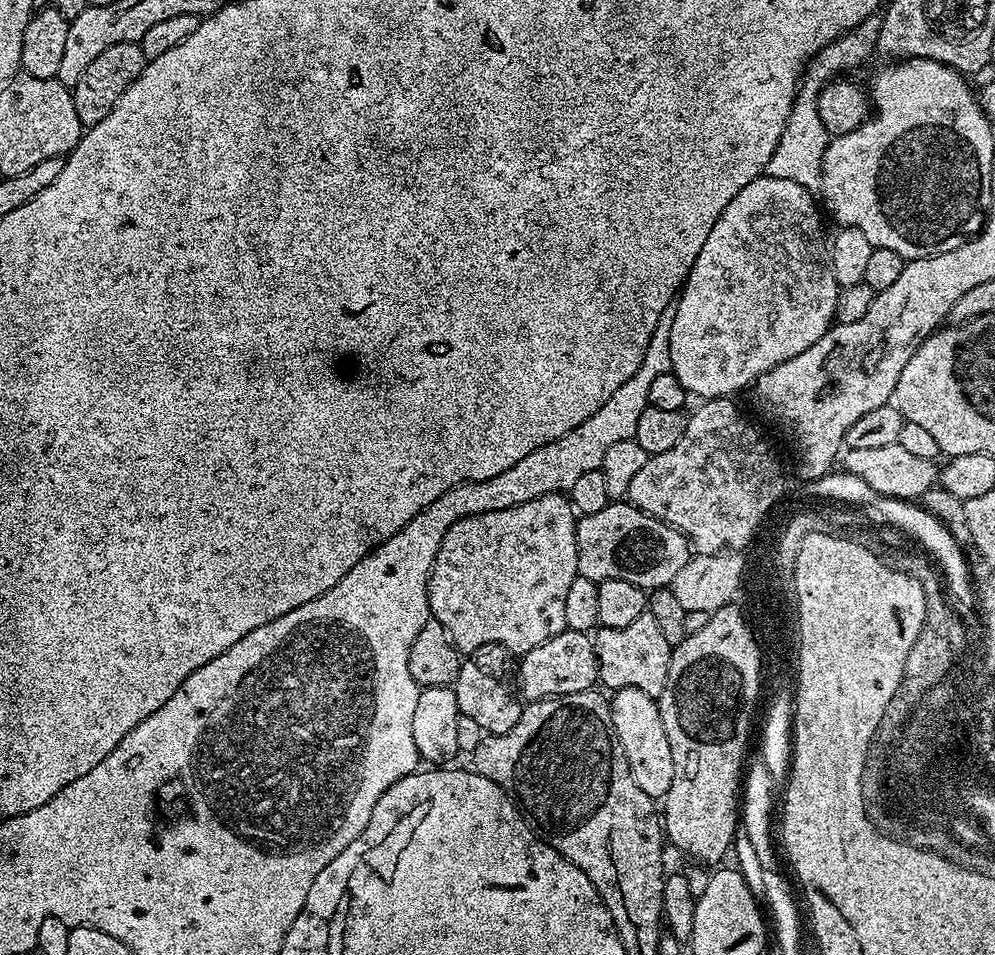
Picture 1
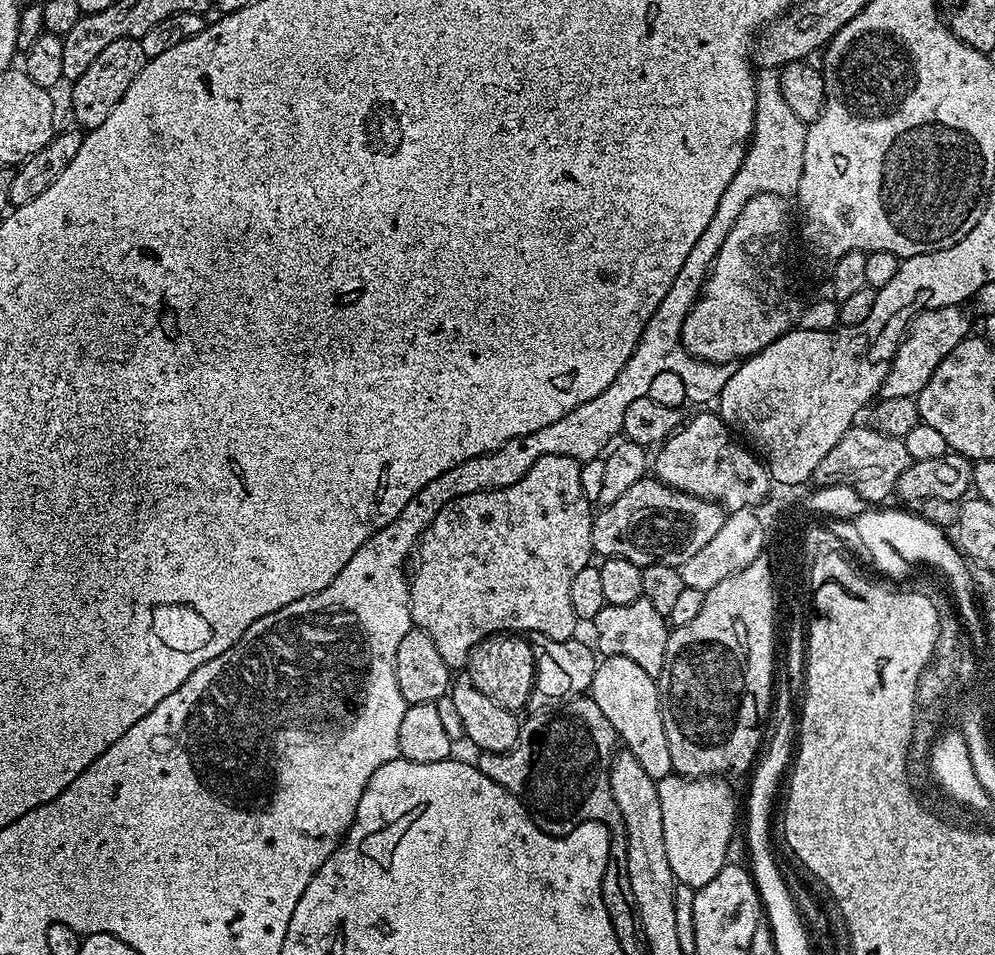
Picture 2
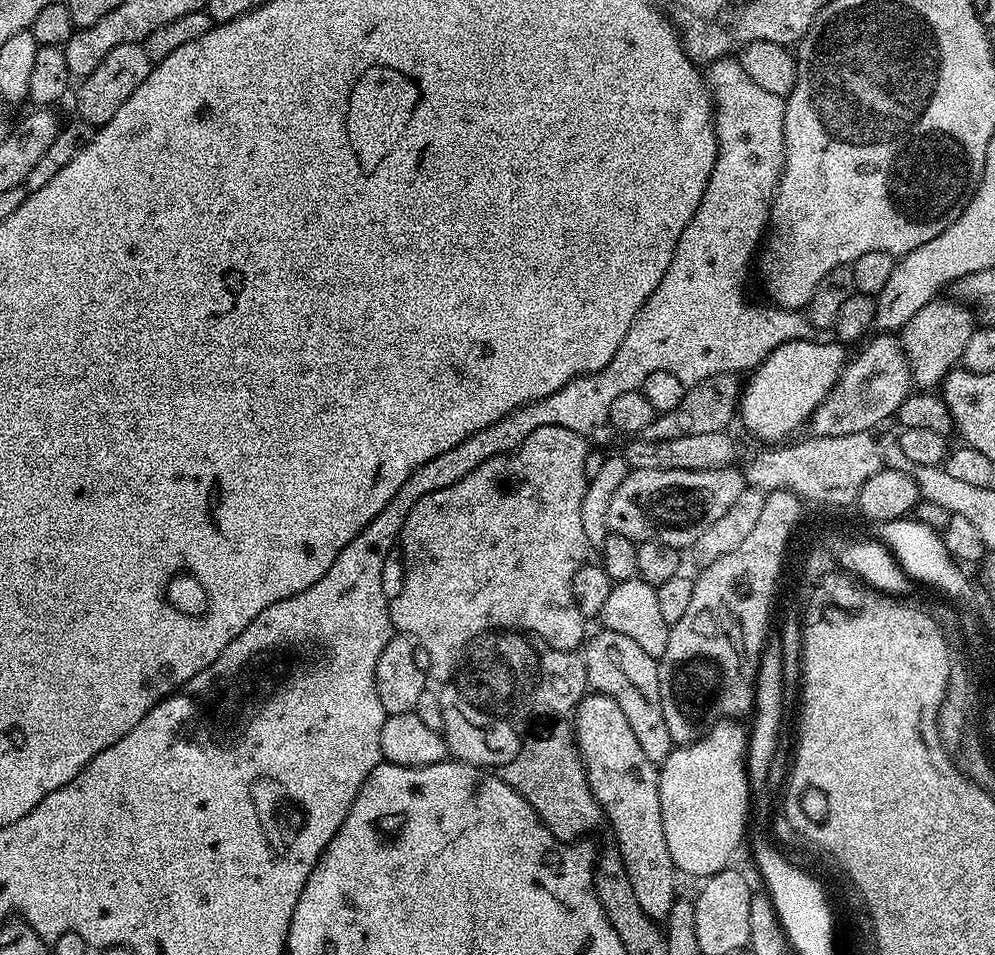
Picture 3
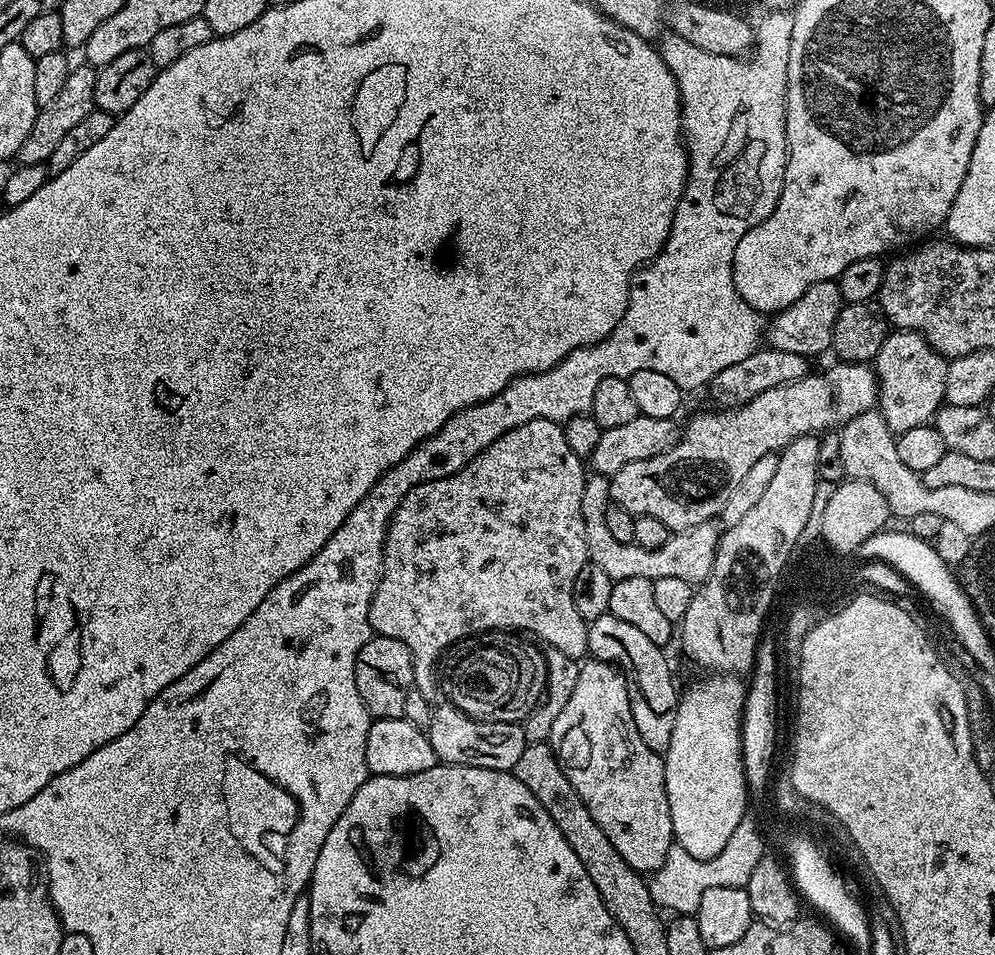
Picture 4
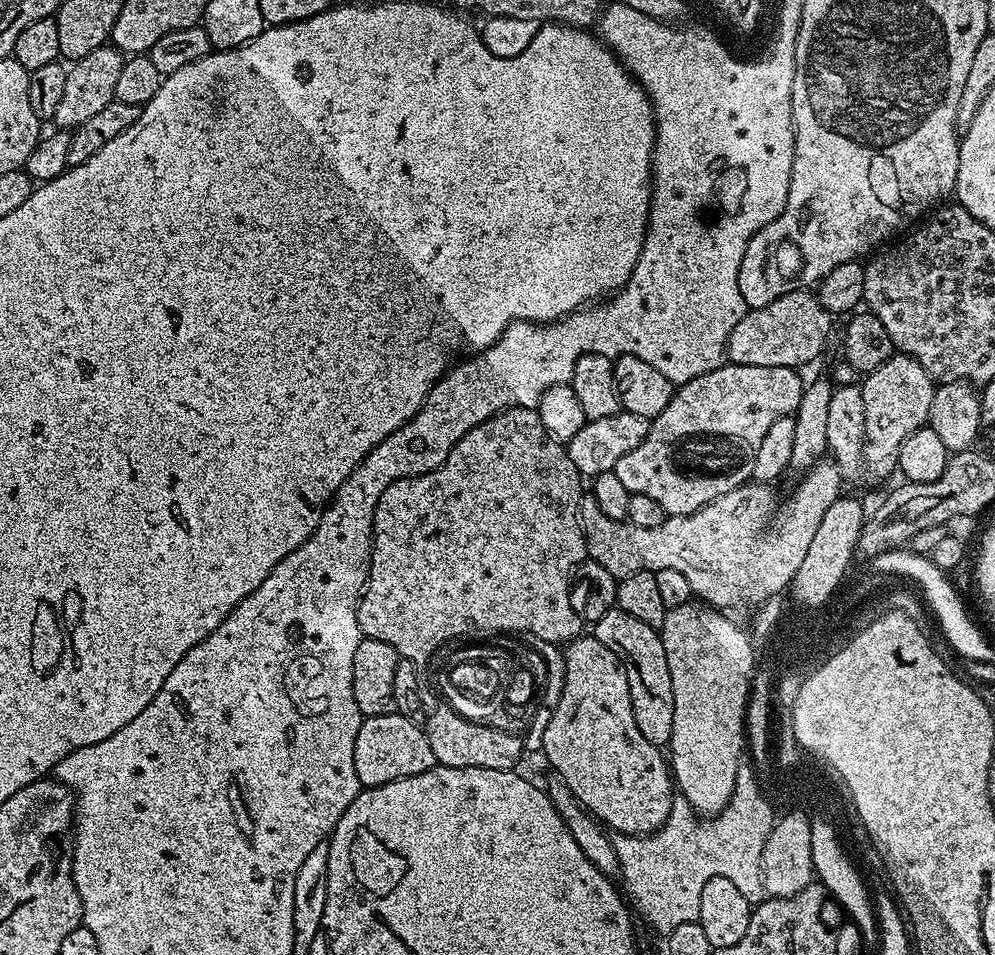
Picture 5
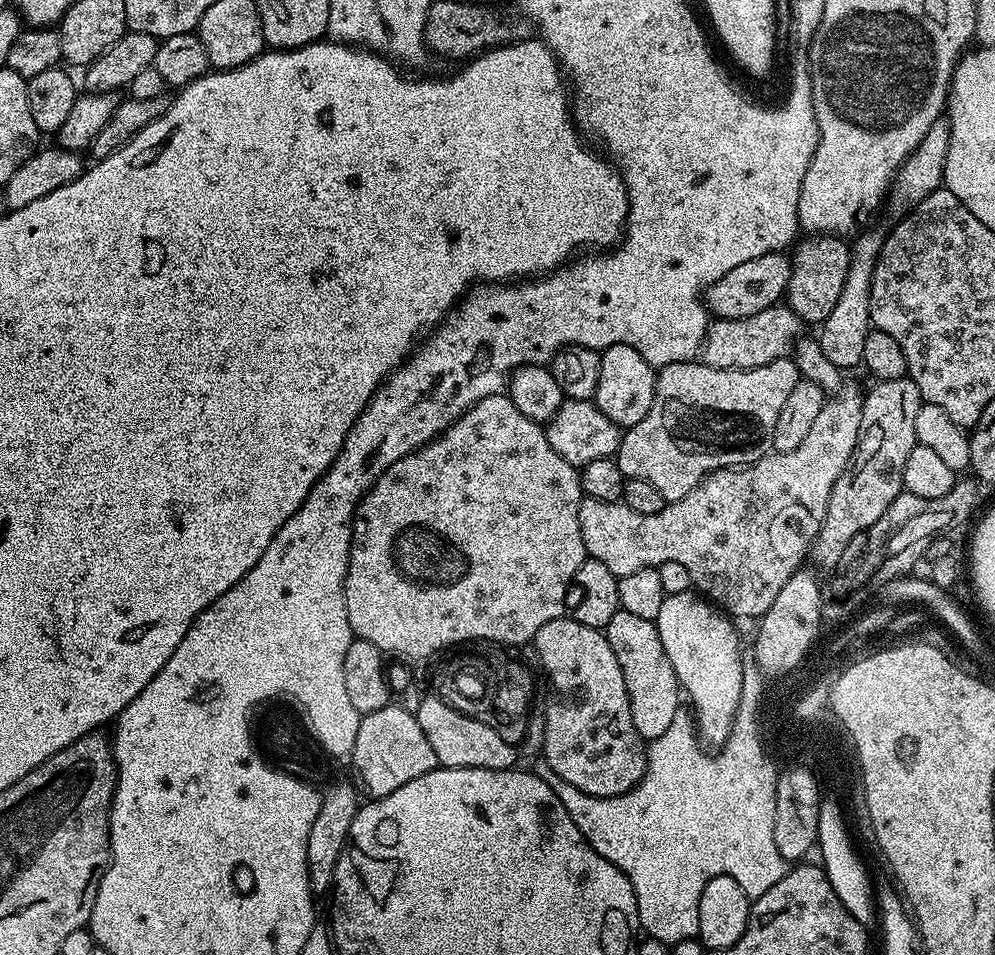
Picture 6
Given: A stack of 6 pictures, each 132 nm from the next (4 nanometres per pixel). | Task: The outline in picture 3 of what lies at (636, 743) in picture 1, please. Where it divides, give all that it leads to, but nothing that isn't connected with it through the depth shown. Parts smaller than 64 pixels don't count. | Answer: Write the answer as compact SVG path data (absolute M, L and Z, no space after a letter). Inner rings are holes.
M600 630L600 633L591 640L592 637L582 648L589 685L595 691L618 702L646 758L650 758L650 762L658 766L663 764L664 759L672 753L674 745L670 738L670 729L666 726L666 714L662 714L662 694L658 682L660 665L657 657L646 654L646 650L642 650L638 642L626 638L626 634Z

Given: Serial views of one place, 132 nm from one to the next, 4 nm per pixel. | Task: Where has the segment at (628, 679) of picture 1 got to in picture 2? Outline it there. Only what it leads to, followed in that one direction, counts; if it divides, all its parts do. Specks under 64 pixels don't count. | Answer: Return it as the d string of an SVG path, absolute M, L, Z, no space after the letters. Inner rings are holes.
M641 598L638 602L630 602L630 606L614 606L605 604L602 610L598 610L594 621L596 627L596 644L594 648L601 657L621 656L630 658L630 662L638 662L646 674L657 678L662 674L666 662L666 642L670 625L650 602Z

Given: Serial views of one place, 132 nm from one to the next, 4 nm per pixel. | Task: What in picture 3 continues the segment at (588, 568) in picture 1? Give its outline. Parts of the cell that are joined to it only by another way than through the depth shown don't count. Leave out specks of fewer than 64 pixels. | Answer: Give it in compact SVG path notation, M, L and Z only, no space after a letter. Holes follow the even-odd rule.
M725 466L710 470L642 470L629 471L610 498L608 531L630 538L636 545L657 540L671 548L691 549L692 544L734 502L746 487L739 467Z

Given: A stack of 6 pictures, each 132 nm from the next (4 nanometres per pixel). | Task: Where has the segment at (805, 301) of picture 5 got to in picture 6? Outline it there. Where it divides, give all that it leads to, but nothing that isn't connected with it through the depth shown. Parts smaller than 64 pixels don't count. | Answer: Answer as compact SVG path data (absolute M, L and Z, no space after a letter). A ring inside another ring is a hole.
M783 303L774 304L758 314L750 314L750 318L734 318L733 320L713 319L708 325L708 333L700 345L699 359L706 366L715 368L757 368L766 366L775 360L783 360L795 349L796 341L801 339L802 321L794 314L794 310Z

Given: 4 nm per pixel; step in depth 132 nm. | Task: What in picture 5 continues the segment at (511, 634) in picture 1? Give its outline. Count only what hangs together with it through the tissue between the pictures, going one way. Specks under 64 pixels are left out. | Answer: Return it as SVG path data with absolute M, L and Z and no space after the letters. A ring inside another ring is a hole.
M508 408L508 409L507 409L507 410L505 410L505 411L504 411L504 412L499 412L499 414L497 414L497 415L496 415L496 416L492 416L492 417L491 417L491 418L489 418L489 420L487 420L487 421L486 421L486 422L482 422L482 423L481 423L481 424L479 424L479 425L478 425L478 426L474 426L474 430L470 430L470 431L469 431L469 432L468 432L468 433L467 433L467 434L466 434L466 438L462 438L462 439L461 439L461 440L460 440L460 441L459 441L459 442L458 442L458 446L454 446L454 450L450 450L450 454L449 454L449 455L448 455L448 457L447 457L447 458L446 458L446 462L445 462L445 463L444 463L444 464L443 464L443 465L442 465L442 466L438 466L438 467L437 467L437 468L435 468L435 469L434 469L434 471L433 471L433 472L427 472L427 473L426 473L426 474L422 474L422 475L421 475L421 476L411 476L411 477L410 477L410 478L402 478L402 479L401 479L401 480L399 480L399 481L398 481L398 482L394 482L394 483L393 483L393 484L391 484L391 485L390 485L390 486L386 486L386 490L382 490L382 498L378 498L378 506L377 506L377 507L376 507L376 509L375 509L375 510L374 510L374 526L373 526L373 527L372 527L372 557L371 557L371 558L370 558L370 570L369 570L369 571L368 571L368 583L367 583L367 584L365 584L365 586L364 586L364 591L363 591L363 592L361 592L361 593L360 593L360 605L358 605L358 607L356 607L356 617L357 617L357 618L358 618L358 626L359 626L359 627L360 627L360 630L361 630L361 633L363 633L363 635L364 635L364 636L365 636L365 637L367 637L367 639L369 639L369 640L377 640L377 641L378 641L378 642L386 642L386 643L388 643L388 644L389 644L389 645L390 645L390 646L394 646L394 650L395 650L395 651L396 651L396 653L398 653L398 654L399 654L399 655L400 655L400 659L401 659L401 661L404 661L404 662L408 662L408 660L413 660L413 662L414 662L414 663L416 663L416 664L424 664L424 663L426 663L426 662L427 662L427 660L428 660L428 659L430 659L430 658L431 658L431 656L432 656L432 655L434 655L434 654L435 654L435 652L436 652L436 651L438 651L438 650L439 650L439 648L440 648L440 647L442 647L442 646L443 646L443 644L444 644L444 643L446 643L446 642L447 642L447 640L452 640L452 639L454 639L454 638L455 638L455 636L464 636L464 637L460 637L460 638L476 638L476 637L479 637L479 636L480 636L480 635L481 635L481 634L516 634L516 633L512 633L512 632L529 632L529 634L530 634L530 635L532 635L532 636L537 636L537 638L538 638L538 639L540 639L540 640L545 640L545 642L546 642L546 643L548 643L548 644L560 644L560 645L559 645L559 646L564 646L564 645L567 645L567 643L568 643L568 641L569 641L569 640L574 640L574 639L576 639L576 637L577 637L577 636L579 636L579 635L581 635L581 632L582 632L582 628L580 628L580 624L581 624L581 625L582 625L582 616L581 616L581 613L580 613L580 612L579 612L579 611L578 611L578 608L577 608L577 605L576 605L576 608L575 608L575 606L574 606L574 605L572 605L572 592L571 592L571 590L570 590L570 589L568 589L568 587L570 587L570 586L571 586L571 584L572 584L572 576L573 576L573 580L574 580L574 573L575 573L575 572L576 572L576 571L577 571L577 569L579 569L579 567L580 567L580 565L581 565L581 564L583 564L583 563L584 563L584 561L585 561L585 559L586 559L586 545L585 545L585 543L584 543L584 526L583 526L583 524L581 524L581 522L580 522L580 498L581 498L581 495L582 495L582 489L580 489L580 483L582 483L582 477L581 477L581 474L580 474L580 472L579 472L579 470L577 470L577 469L576 469L576 467L575 467L575 466L574 466L574 462L570 462L570 454L569 454L569 453L568 453L568 450L567 450L567 447L565 447L565 445L564 445L564 444L563 444L563 443L560 443L560 442L558 442L558 441L556 441L556 440L555 440L555 439L554 439L554 438L553 438L553 437L552 437L552 436L551 436L551 434L549 434L549 433L548 433L548 432L547 432L547 430L546 430L546 427L544 427L544 425L543 425L543 424L542 424L542 418L540 418L540 417L539 417L539 414L538 414L538 412L537 412L537 409L535 409L535 408Z

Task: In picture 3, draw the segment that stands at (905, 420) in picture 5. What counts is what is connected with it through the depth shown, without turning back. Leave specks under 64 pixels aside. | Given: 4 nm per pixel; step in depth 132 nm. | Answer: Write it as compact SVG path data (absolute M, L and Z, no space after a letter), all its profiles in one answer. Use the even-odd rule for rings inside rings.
M937 298L922 306L922 310L918 310L918 314L904 324L898 336L900 345L904 347L912 383L920 390L932 390L943 385L948 373L963 361L966 342L970 342L972 333L978 327L969 305L952 298L944 299Z

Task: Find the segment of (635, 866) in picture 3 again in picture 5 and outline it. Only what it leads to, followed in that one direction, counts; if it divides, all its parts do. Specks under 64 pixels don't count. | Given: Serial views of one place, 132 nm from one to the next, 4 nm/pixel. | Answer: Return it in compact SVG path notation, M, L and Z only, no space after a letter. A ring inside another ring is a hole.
M581 634L569 640L563 652L564 685L552 708L550 726L546 726L542 756L556 771L553 773L570 786L577 802L588 809L605 829L625 836L656 832L672 809L674 781L665 753L646 742L646 738L642 738L642 730L638 730L634 722L630 686L620 659L592 634Z

